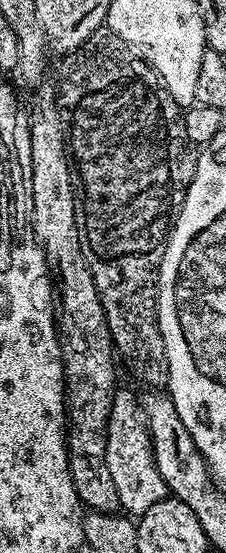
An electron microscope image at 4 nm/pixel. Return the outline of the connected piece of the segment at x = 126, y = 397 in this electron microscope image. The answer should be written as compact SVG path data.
M122 389L115 391L107 422L105 465L109 465L109 474L117 488L119 506L128 516L141 517L146 511L153 509L157 501L168 498L167 485L161 473L157 473L157 465L151 452L151 434L147 432L147 420L139 409L136 392Z

